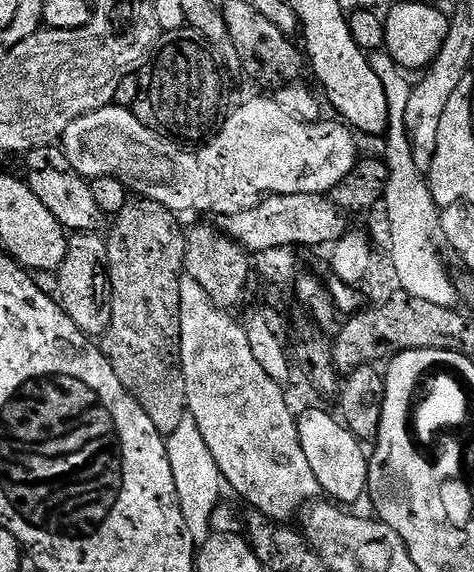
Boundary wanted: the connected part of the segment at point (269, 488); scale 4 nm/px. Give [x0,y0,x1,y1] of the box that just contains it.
[180,279,322,522]

